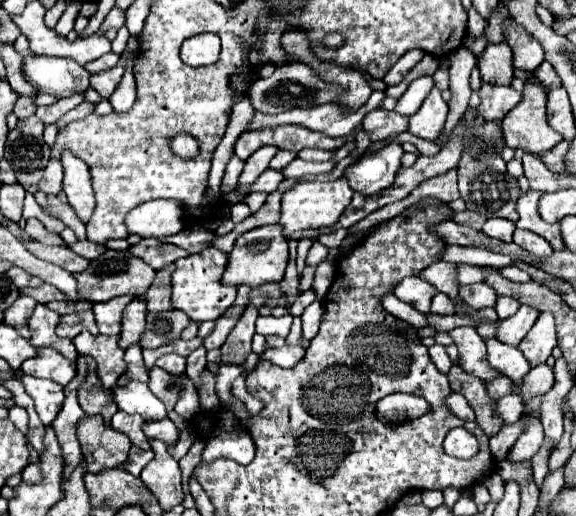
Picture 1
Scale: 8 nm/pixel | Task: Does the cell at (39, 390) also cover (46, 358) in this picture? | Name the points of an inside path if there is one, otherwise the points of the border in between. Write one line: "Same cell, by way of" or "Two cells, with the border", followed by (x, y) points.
Two cells, with the border (20, 374), (35, 376), (36, 378), (41, 379), (53, 380), (56, 384), (60, 384), (60, 386), (63, 387)

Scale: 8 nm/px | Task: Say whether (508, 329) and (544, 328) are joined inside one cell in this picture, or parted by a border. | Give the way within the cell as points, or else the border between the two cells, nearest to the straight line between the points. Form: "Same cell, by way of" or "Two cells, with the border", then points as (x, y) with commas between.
Two cells, with the border (518, 347), (524, 336), (530, 331), (530, 328), (536, 323), (539, 313)

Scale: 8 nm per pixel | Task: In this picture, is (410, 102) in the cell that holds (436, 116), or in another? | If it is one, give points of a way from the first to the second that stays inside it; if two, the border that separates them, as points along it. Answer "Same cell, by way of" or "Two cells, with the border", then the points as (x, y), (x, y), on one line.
Two cells, with the border (409, 117), (412, 116), (412, 114), (415, 114), (420, 109), (422, 102), (424, 102), (424, 100), (428, 97), (428, 94), (432, 91), (433, 87)

